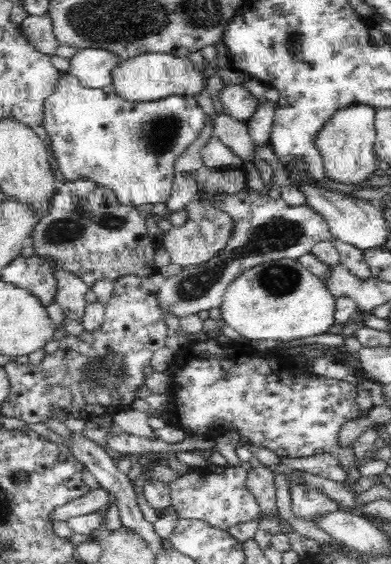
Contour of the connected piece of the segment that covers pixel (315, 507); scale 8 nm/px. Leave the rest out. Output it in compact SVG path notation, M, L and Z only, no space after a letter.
M291 485L289 490L292 512L309 522L315 522L317 517L339 509L333 500L323 495L314 485Z

